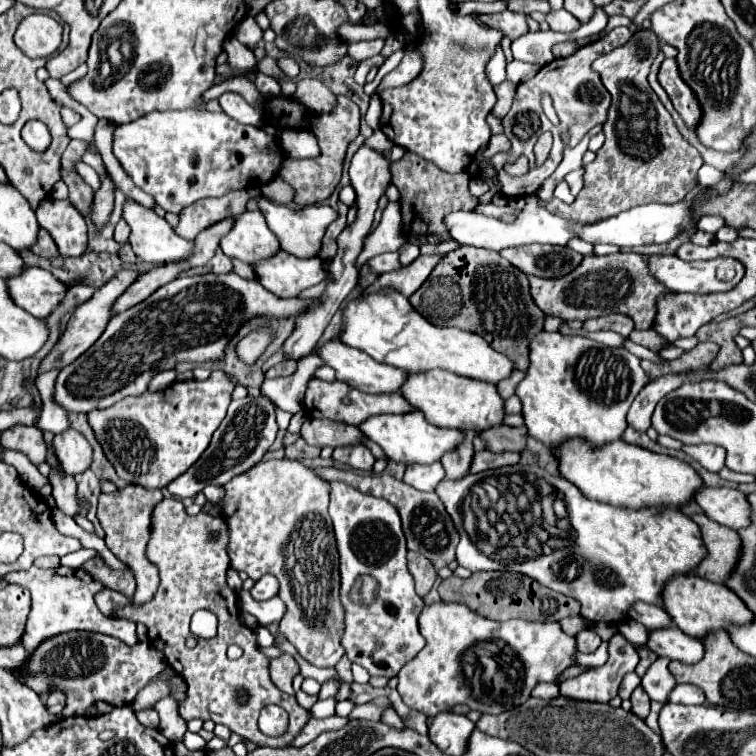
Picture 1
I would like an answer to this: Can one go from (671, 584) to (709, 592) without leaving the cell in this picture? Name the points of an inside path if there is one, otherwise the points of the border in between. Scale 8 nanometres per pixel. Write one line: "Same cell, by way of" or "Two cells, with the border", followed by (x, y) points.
Same cell, by way of (684, 590)

